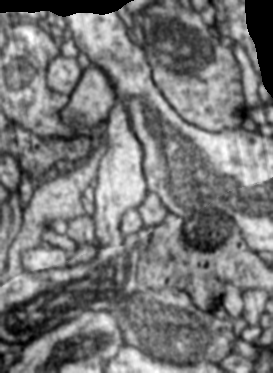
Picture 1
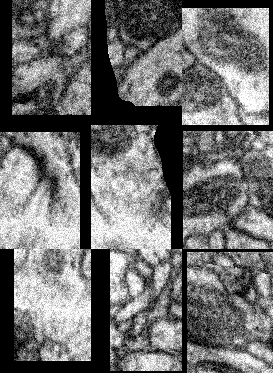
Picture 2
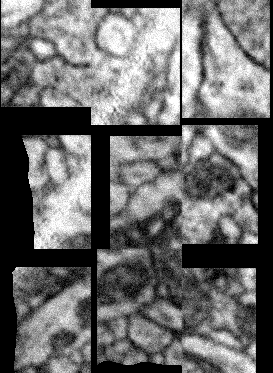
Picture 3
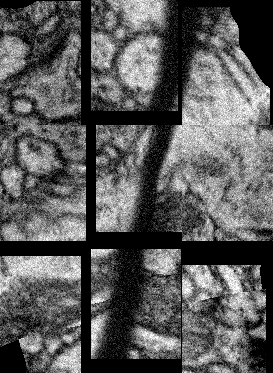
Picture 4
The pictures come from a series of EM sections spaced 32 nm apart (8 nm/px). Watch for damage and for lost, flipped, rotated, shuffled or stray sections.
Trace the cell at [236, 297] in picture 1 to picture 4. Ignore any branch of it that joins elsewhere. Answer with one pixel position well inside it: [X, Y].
[186, 292]

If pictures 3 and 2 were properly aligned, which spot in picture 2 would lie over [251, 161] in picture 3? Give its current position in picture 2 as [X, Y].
[234, 73]

